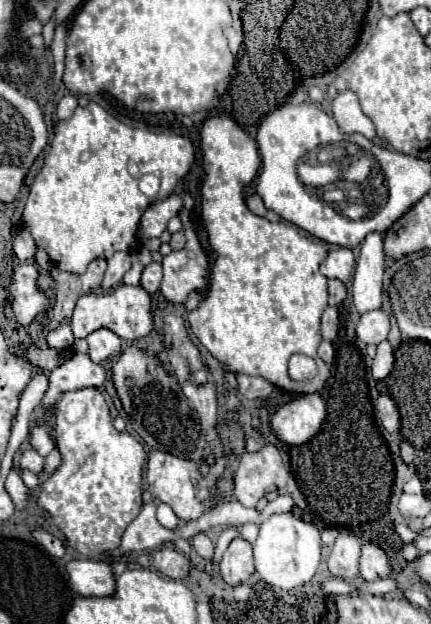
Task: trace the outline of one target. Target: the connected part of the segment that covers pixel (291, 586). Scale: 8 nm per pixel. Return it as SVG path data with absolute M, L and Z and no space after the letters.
M294 514L270 516L260 524L260 534L254 542L256 572L274 590L296 590L310 582L316 574L320 566L320 552L320 530L314 524L308 524Z

